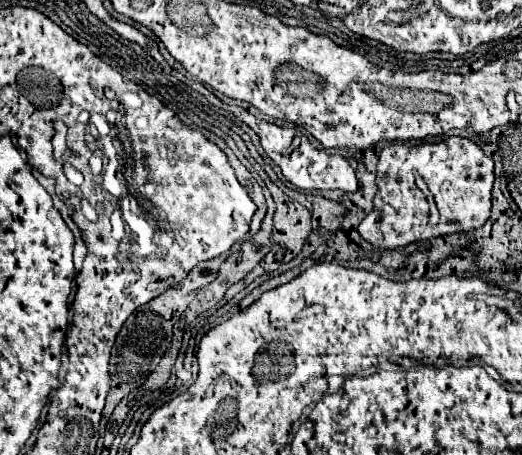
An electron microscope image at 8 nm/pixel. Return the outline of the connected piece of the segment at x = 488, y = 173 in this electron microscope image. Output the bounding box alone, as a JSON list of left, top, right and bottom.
[359,138,493,248]

